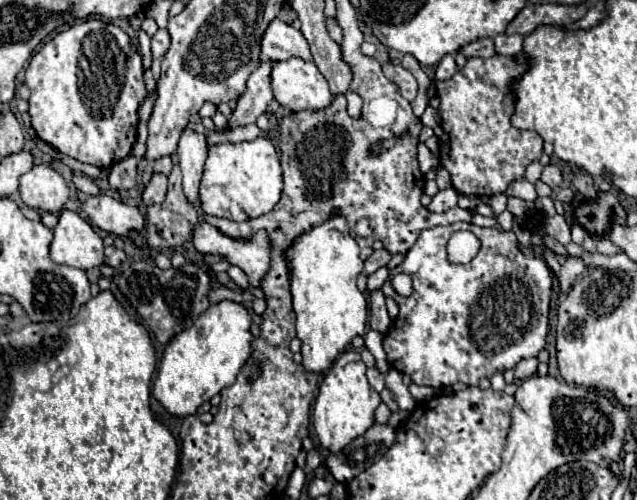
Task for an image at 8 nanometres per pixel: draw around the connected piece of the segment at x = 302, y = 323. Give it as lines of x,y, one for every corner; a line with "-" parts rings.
332,216
318,228
308,230
296,240
296,246
288,250
292,266
292,300
296,314
296,338
302,342
302,366
306,372
324,374
332,362
350,346
356,336
366,334
368,306
364,294
356,288
356,278
362,272
362,260
358,256
358,244
348,234
348,224
342,216

